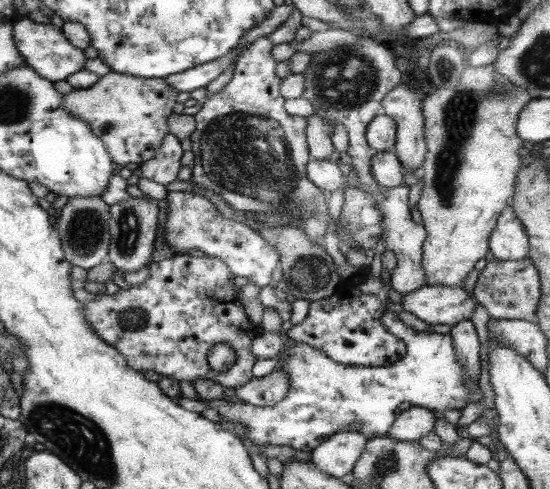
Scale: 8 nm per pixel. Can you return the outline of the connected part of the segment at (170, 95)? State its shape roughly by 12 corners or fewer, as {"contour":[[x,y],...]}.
{"contour":[[110,71],[61,102],[139,165],[169,135],[178,93],[165,79]]}

